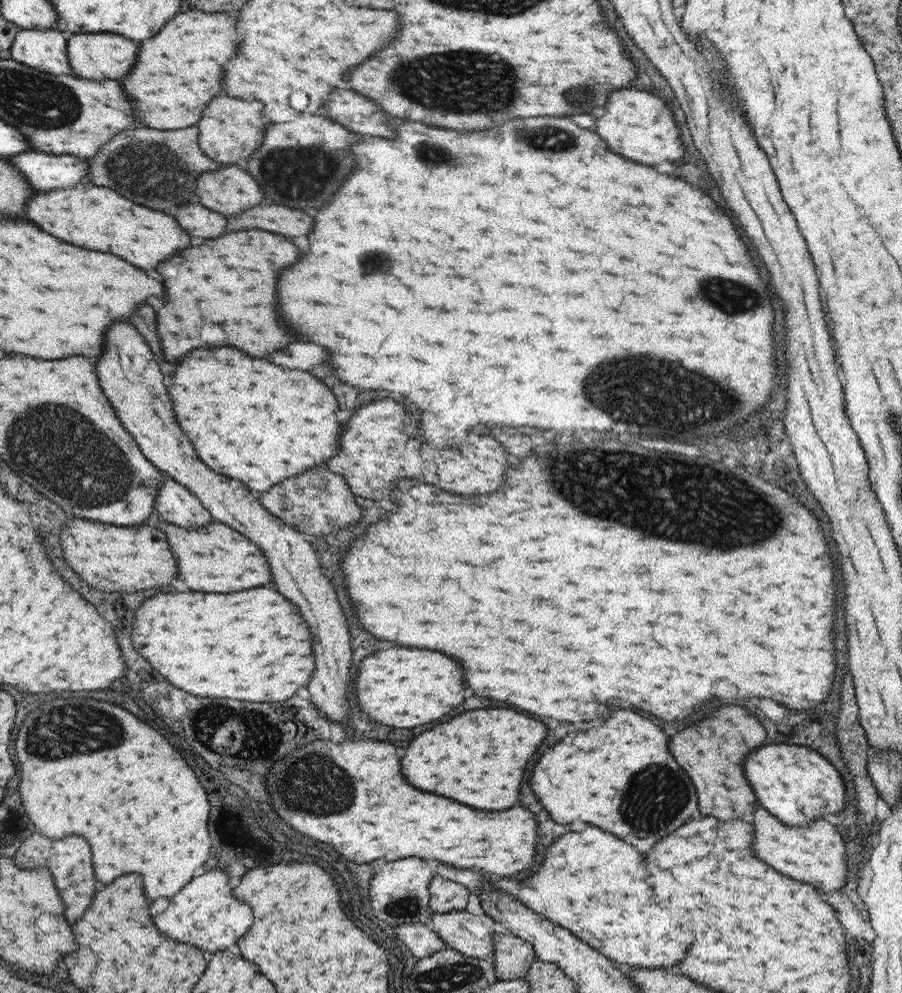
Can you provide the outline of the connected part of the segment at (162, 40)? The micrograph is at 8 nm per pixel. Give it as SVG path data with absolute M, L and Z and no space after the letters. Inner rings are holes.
M182 12L178 20L170 20L166 24L166 32L160 32L154 40L142 42L142 60L138 60L138 68L134 68L134 76L124 80L126 92L138 100L138 116L142 116L142 124L148 128L158 130L178 130L197 125L202 118L206 104L222 92L222 76L224 76L224 62L228 64L240 46L240 36L236 30L236 18L216 12Z

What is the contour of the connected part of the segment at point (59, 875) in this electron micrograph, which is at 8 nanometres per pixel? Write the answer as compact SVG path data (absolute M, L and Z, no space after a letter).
M32 834L30 838L22 842L18 852L14 854L14 860L18 860L18 864L22 864L24 868L38 868L38 866L50 868L50 872L54 872L54 880L58 880L58 892L62 892L62 902L66 904L66 920L76 922L80 916L84 916L84 912L92 904L92 896L96 888L96 878L92 870L92 854L84 838L66 836L60 840L52 840L40 834Z

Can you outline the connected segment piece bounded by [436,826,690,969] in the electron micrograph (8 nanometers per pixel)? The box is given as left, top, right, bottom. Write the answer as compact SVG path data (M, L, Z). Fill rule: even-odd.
M588 826L584 832L570 832L570 834L564 834L560 840L556 840L544 852L542 862L538 864L534 875L530 875L526 880L516 878L510 880L508 877L482 875L476 870L452 868L448 864L440 863L436 868L436 874L463 884L469 889L470 894L475 894L478 898L486 885L505 890L520 899L530 910L538 912L543 917L546 916L550 922L553 922L552 924L562 924L564 928L570 928L570 932L574 932L578 939L586 942L592 948L598 948L598 952L609 959L630 964L634 968L650 969L672 966L672 964L678 964L684 958L684 954L690 950L690 930L684 928L682 924L674 924L672 918L666 916L666 910L658 908L658 904L652 898L652 876L650 874L648 874L648 912L646 912L644 908L646 904L646 862L642 858L644 856L640 856L640 852L634 846L622 842L620 838L616 840L616 836L612 836L610 832ZM606 888L614 888L614 890L618 888L618 896L606 896Z

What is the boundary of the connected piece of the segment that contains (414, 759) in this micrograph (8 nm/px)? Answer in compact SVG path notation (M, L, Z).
M468 710L452 718L452 724L446 722L416 736L406 756L402 756L402 768L426 792L436 790L440 796L462 800L462 804L470 804L472 808L504 810L518 802L526 766L546 740L546 732L542 722L514 710Z

